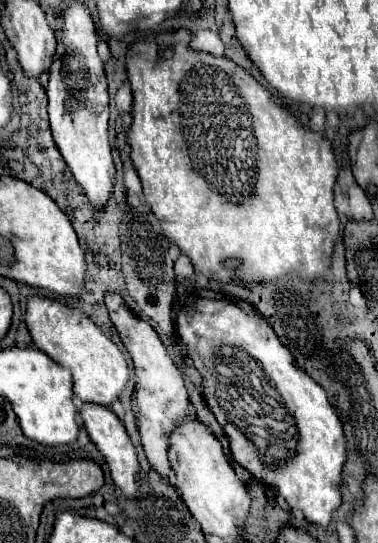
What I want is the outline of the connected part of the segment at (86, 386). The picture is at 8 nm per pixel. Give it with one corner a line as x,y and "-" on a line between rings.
30,297
26,309
26,325
34,345
52,361
68,367
74,377
74,395
82,403
112,407
128,385
128,365
122,351
78,309
68,309
60,301
46,297

